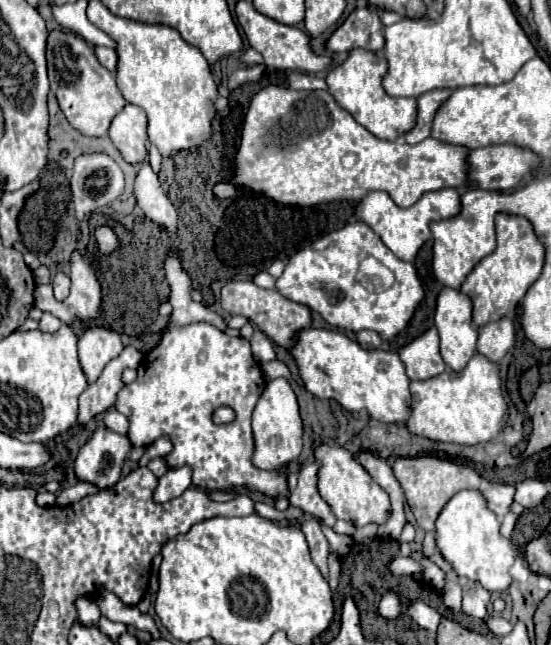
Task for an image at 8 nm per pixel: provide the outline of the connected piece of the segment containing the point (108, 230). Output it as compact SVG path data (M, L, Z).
M99 226L95 228L95 242L97 242L97 254L95 256L107 256L119 248L119 236L111 226Z

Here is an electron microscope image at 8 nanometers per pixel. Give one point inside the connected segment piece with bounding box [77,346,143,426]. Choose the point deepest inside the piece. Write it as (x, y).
(103, 394)

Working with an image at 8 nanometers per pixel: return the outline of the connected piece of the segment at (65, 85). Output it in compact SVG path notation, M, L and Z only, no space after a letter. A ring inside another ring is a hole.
M63 28L49 30L47 36L47 72L51 90L59 100L59 108L73 128L85 136L105 136L113 116L127 104L115 86L115 72L99 64L93 48L77 34Z

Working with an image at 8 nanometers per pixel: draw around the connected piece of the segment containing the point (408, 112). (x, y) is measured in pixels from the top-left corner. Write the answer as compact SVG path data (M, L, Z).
M355 48L349 52L343 64L329 70L325 82L329 86L329 94L337 100L337 104L347 110L361 126L365 126L373 136L381 140L397 140L403 132L411 130L417 116L415 98L393 98L383 86L381 78L387 72L387 62L381 54Z

